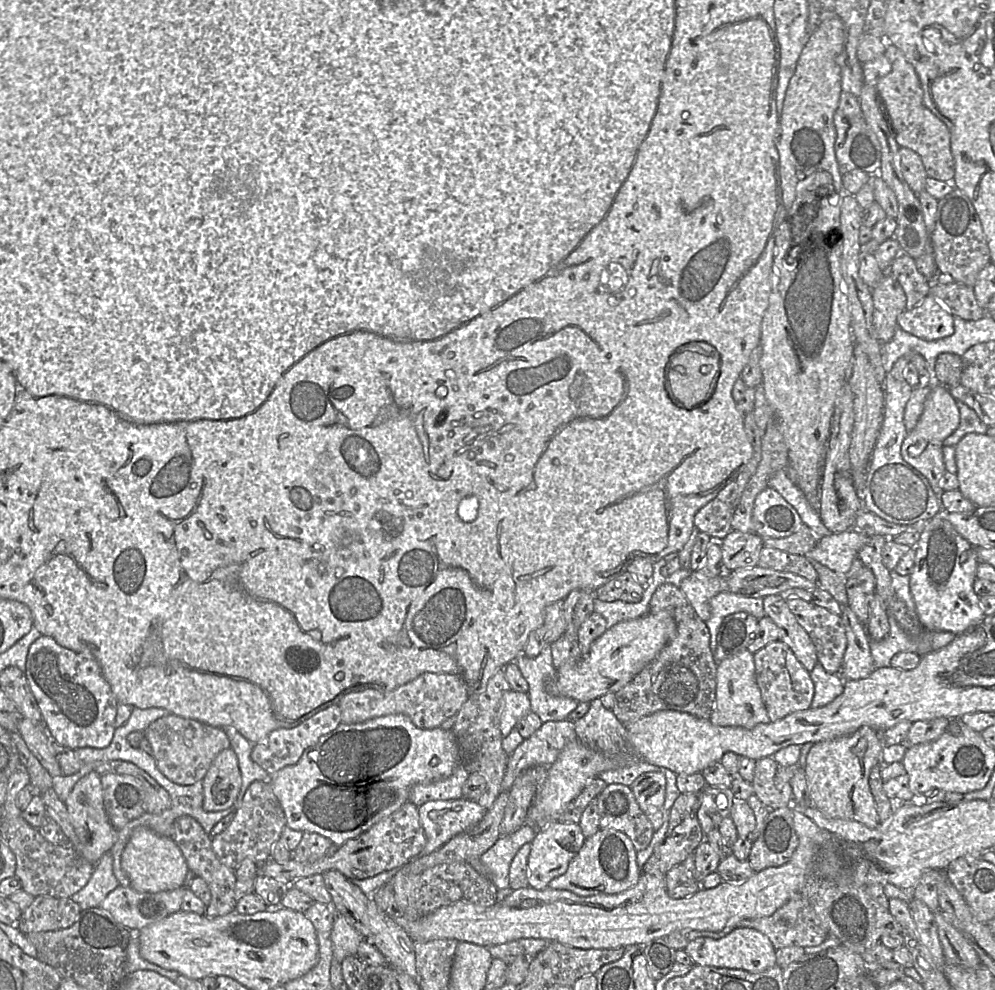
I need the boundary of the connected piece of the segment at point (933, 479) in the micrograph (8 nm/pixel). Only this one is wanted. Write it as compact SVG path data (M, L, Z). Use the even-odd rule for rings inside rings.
M934 384L924 403L923 412L916 426L908 432L901 446L903 458L919 470L930 482L933 490L941 496L939 480L946 472L943 459L944 440L950 436L960 425L960 411L957 400L950 393L950 389Z

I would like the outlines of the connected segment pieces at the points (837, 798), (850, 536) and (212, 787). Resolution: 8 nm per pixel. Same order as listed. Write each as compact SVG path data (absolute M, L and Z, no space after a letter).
M863 726L850 735L813 744L802 767L813 806L828 816L854 820L868 828L879 825L869 776L873 768L882 765L885 746L882 732L877 735L876 730L868 726Z
M854 530L832 533L820 538L805 556L829 569L845 575L860 549L869 542L870 536Z
M230 747L222 750L202 779L203 809L217 812L230 809L242 785L237 755Z

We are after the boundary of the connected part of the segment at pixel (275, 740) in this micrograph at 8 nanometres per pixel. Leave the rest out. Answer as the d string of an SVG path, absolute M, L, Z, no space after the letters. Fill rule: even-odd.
M332 705L292 728L279 728L272 731L264 740L253 745L251 759L270 775L287 766L295 765L304 751L315 745L321 736L337 728L341 723L341 711L338 705Z

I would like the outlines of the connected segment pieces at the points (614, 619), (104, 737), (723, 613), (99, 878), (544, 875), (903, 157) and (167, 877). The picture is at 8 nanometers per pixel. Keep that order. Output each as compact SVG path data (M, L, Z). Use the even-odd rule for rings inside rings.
M668 555L653 562L653 575L644 589L641 601L637 603L627 603L624 601L604 602L595 598L594 612L601 614L606 620L606 628L610 629L618 623L626 620L638 618L649 613L649 603L656 589L665 583L679 587L680 583L690 576L693 571L680 568L669 576L664 576L661 572L671 559Z
M41 635L29 647L24 673L41 711L42 723L55 743L68 749L109 746L116 729L114 723L118 702L101 667L92 656L75 652L61 646L54 638Z
M722 591L710 601L710 618L706 621L710 632L710 648L714 654L717 632L724 618L736 612L747 612L757 620L765 616L763 598L747 597L731 591Z
M107 852L94 865L93 873L88 883L70 898L82 910L100 907L105 897L118 886L119 882L113 873L113 858Z
M552 821L544 828L538 829L531 844L528 857L528 887L542 890L551 880L563 875L577 852L583 846L586 837L579 823Z
M900 147L893 157L893 168L897 177L903 179L913 192L920 194L924 191L926 180L929 177L916 152Z
M146 827L135 829L130 835L121 857L121 867L130 880L130 887L138 892L158 893L187 886L190 872L176 842Z

